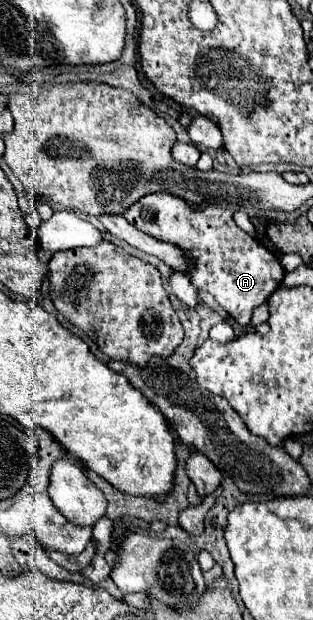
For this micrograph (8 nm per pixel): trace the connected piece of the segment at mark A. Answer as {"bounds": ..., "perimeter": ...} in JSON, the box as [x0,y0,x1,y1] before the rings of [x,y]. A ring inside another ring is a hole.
{"bounds":[123,193,285,325],"perimeter":[[[151,193],[131,205],[123,217],[143,233],[185,249],[193,259],[193,269],[189,271],[193,285],[199,291],[209,291],[239,325],[249,325],[253,309],[265,303],[283,281],[285,271],[279,259],[235,225],[231,209],[217,205],[191,209],[171,193]]]}

